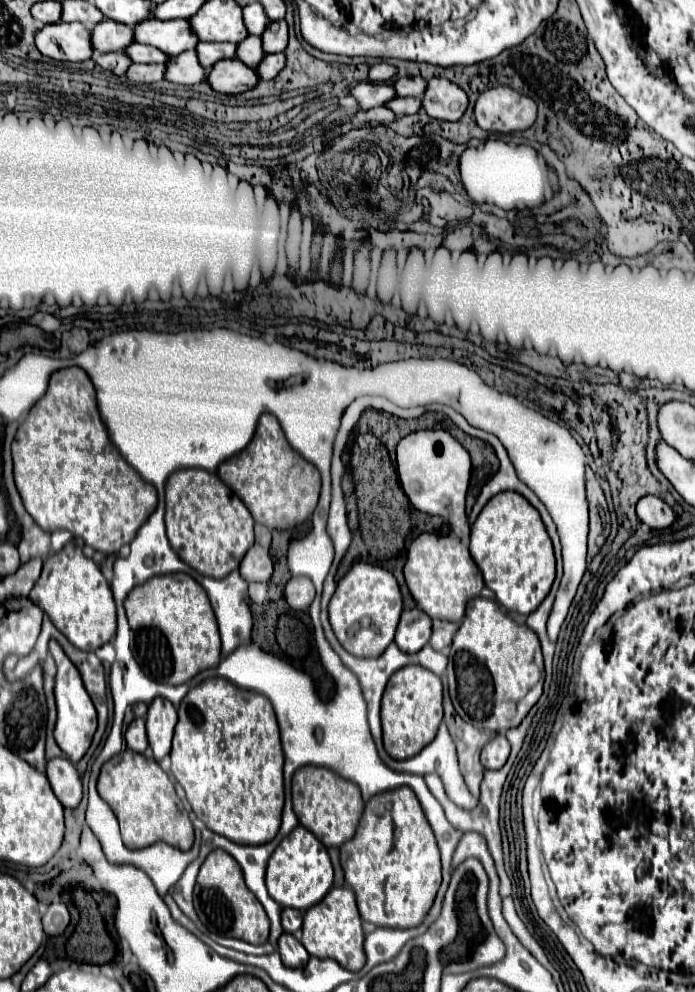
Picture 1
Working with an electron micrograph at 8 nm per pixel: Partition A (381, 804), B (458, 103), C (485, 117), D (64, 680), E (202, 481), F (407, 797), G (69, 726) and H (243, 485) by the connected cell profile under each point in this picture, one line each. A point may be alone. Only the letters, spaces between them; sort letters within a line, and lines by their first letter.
A F
B
C
D G
E
H

